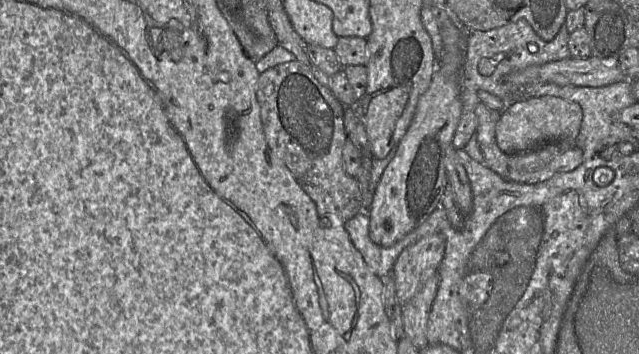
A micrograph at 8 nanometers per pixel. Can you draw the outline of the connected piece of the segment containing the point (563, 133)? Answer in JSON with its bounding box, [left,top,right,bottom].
[495,96,583,154]

